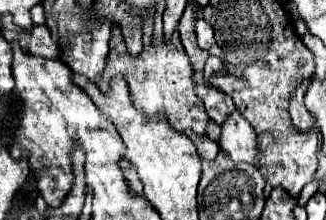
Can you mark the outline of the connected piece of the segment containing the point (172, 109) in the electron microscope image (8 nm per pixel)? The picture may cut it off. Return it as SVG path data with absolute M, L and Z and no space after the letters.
M112 29L108 63L106 63L104 71L100 73L100 79L96 79L102 93L106 93L110 89L110 81L118 73L122 73L126 77L136 107L144 109L148 115L156 115L162 111L176 131L190 129L190 131L196 131L198 135L206 133L206 123L210 121L210 117L204 109L202 99L194 93L192 65L188 61L188 55L186 55L182 43L180 43L178 29L172 33L170 41L150 43L148 47L144 47L140 51L140 55L128 55L128 49L126 49L120 29Z

